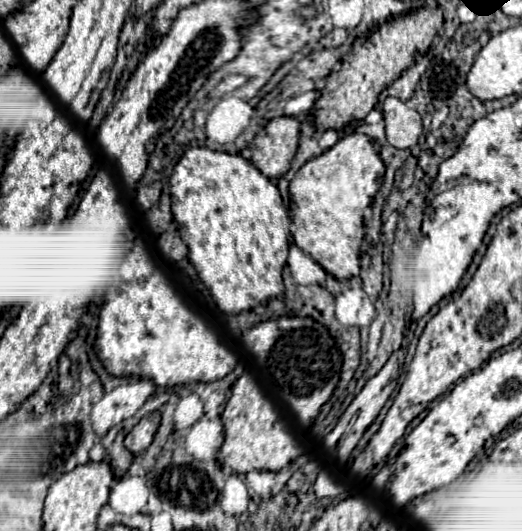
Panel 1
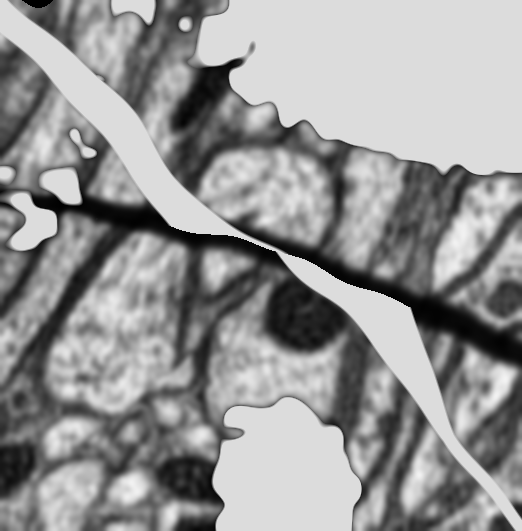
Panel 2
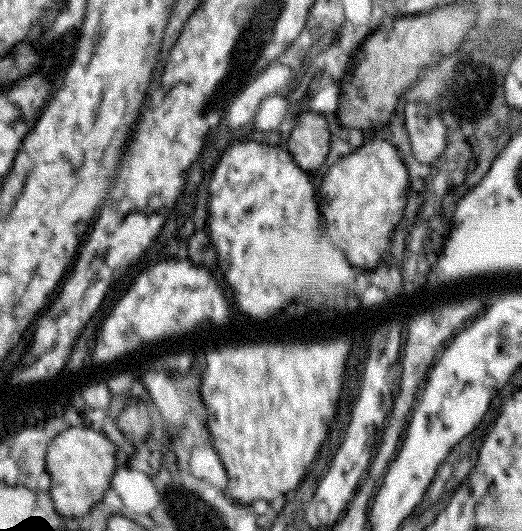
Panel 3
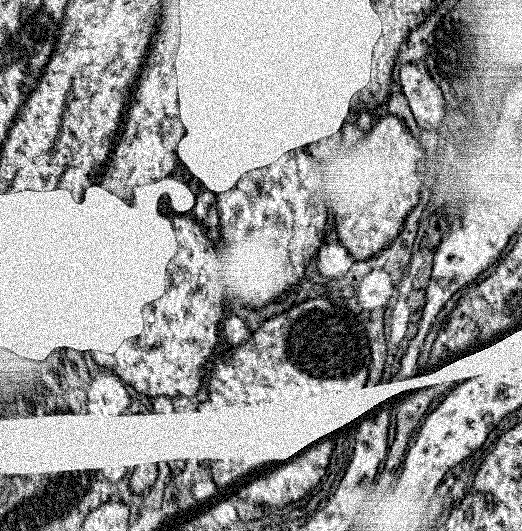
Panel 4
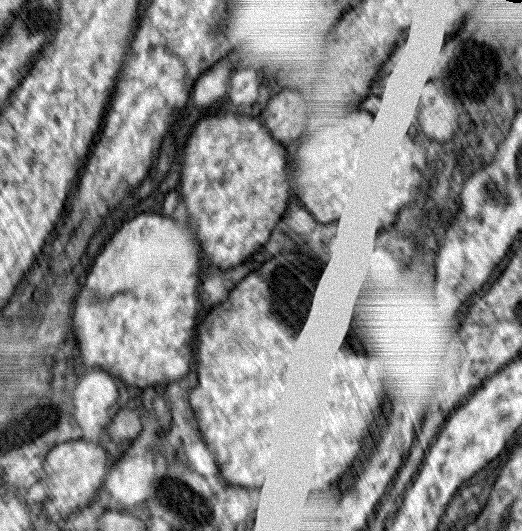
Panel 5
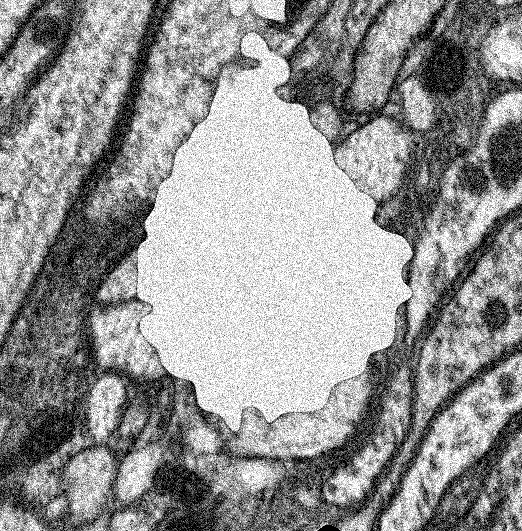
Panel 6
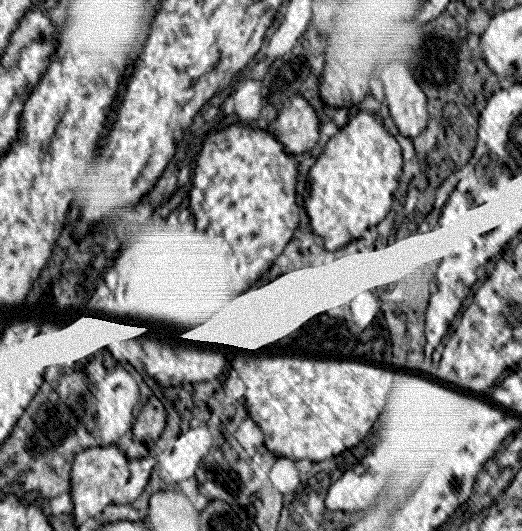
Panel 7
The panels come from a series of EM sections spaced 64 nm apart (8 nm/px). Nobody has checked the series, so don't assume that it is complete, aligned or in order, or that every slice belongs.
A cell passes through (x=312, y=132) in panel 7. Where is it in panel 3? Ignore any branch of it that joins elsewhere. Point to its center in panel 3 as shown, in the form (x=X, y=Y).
(x=308, y=146)

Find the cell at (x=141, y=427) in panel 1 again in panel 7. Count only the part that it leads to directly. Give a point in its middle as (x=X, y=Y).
(x=151, y=422)

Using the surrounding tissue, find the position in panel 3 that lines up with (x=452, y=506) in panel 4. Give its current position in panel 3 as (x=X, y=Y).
(x=456, y=492)

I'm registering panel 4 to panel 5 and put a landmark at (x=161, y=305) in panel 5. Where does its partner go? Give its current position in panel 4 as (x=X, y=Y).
(x=181, y=328)

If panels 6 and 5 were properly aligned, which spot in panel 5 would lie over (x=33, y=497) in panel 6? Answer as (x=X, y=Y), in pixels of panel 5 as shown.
(x=17, y=478)

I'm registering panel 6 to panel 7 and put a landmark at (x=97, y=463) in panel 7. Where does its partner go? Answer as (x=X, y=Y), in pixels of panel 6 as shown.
(x=91, y=460)

